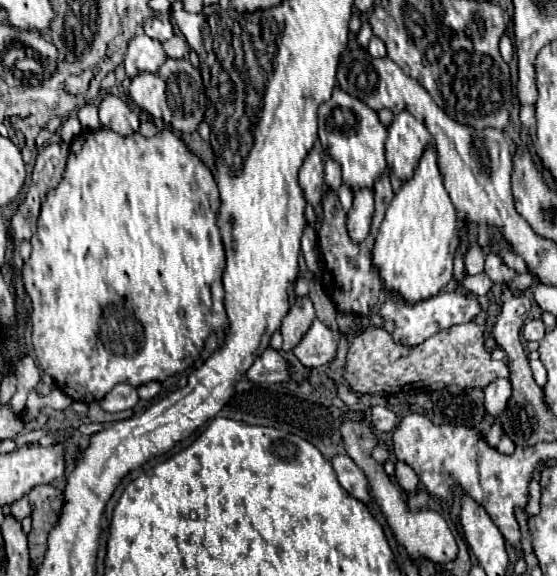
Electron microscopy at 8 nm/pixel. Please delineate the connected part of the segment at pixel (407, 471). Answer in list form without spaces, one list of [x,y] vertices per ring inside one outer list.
[[[396,462],[396,482],[404,492],[414,492],[418,488],[418,476],[406,462]]]

